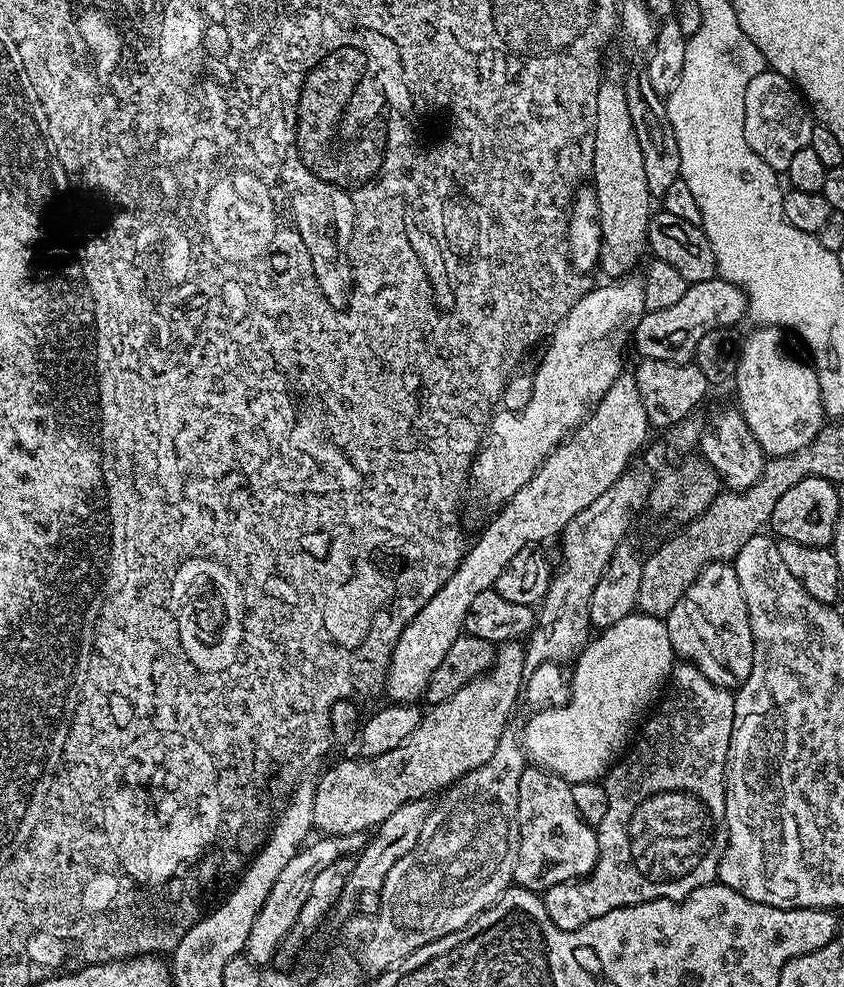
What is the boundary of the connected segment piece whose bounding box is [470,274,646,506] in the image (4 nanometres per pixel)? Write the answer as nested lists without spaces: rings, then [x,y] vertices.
[[[629,275],[627,278],[617,279],[615,282],[604,282],[601,288],[596,286],[589,287],[588,293],[583,296],[581,300],[568,311],[563,320],[552,329],[550,335],[547,337],[546,343],[543,345],[544,357],[540,360],[540,377],[532,384],[532,397],[524,404],[524,409],[521,412],[500,412],[497,411],[490,420],[490,433],[496,440],[492,440],[483,445],[477,451],[470,469],[470,484],[471,487],[476,487],[476,492],[488,504],[496,504],[495,506],[503,506],[503,504],[510,498],[514,498],[514,494],[518,494],[518,490],[522,490],[522,486],[526,486],[526,482],[530,482],[530,478],[534,478],[537,470],[548,461],[548,456],[553,452],[558,445],[564,443],[573,432],[579,428],[580,424],[592,411],[593,407],[606,394],[606,390],[610,390],[610,386],[614,386],[614,382],[625,371],[624,368],[624,343],[631,341],[636,335],[636,327],[638,322],[642,322],[644,313],[646,311],[644,306],[644,281],[639,275]]]

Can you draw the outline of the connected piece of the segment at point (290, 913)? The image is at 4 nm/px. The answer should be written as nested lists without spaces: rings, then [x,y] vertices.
[[[356,832],[353,836],[329,836],[319,839],[313,839],[307,846],[301,848],[297,856],[290,858],[290,862],[286,862],[286,866],[282,869],[282,874],[278,874],[274,886],[270,886],[270,894],[266,894],[266,900],[258,910],[244,948],[244,952],[255,964],[267,966],[273,963],[277,948],[284,943],[298,922],[298,913],[302,911],[302,902],[306,902],[306,894],[310,894],[314,878],[318,878],[318,874],[322,874],[322,870],[326,870],[326,866],[333,864],[339,856],[359,853],[366,843],[365,833],[362,832]]]

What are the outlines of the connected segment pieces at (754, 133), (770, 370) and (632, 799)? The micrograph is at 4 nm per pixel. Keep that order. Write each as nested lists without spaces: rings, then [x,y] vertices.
[[[765,70],[750,78],[744,95],[744,133],[750,150],[754,150],[766,166],[778,174],[787,173],[794,154],[811,145],[813,123],[814,117],[803,95],[782,74]]]
[[[756,326],[756,329],[739,345],[740,357],[736,363],[736,400],[738,411],[743,416],[746,426],[750,426],[750,434],[758,438],[758,446],[762,446],[765,457],[786,456],[794,454],[810,446],[820,429],[826,423],[826,413],[822,394],[818,386],[818,374],[807,359],[799,360],[788,349],[784,341],[785,333],[771,326]]]
[[[687,662],[673,667],[670,688],[671,684],[672,693],[668,697],[665,695],[659,701],[660,709],[658,704],[643,721],[640,737],[638,732],[630,751],[609,768],[602,781],[608,805],[606,818],[602,818],[596,828],[598,858],[595,866],[586,878],[568,880],[542,893],[546,914],[554,926],[562,930],[578,930],[586,926],[586,922],[594,922],[594,918],[602,918],[602,914],[610,914],[610,910],[622,906],[651,900],[684,900],[694,890],[717,879],[720,860],[728,845],[724,774],[728,766],[736,697],[729,689],[714,686],[702,670]]]

